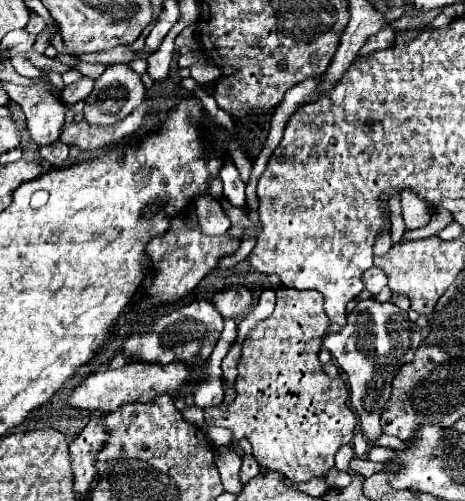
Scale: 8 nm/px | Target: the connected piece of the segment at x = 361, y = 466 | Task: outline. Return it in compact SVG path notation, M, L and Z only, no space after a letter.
M352 459L352 463L350 463L350 469L352 471L356 471L358 475L362 475L362 477L370 477L370 475L374 475L376 471L384 471L386 469L386 463L375 463L372 461L368 461L368 459Z

